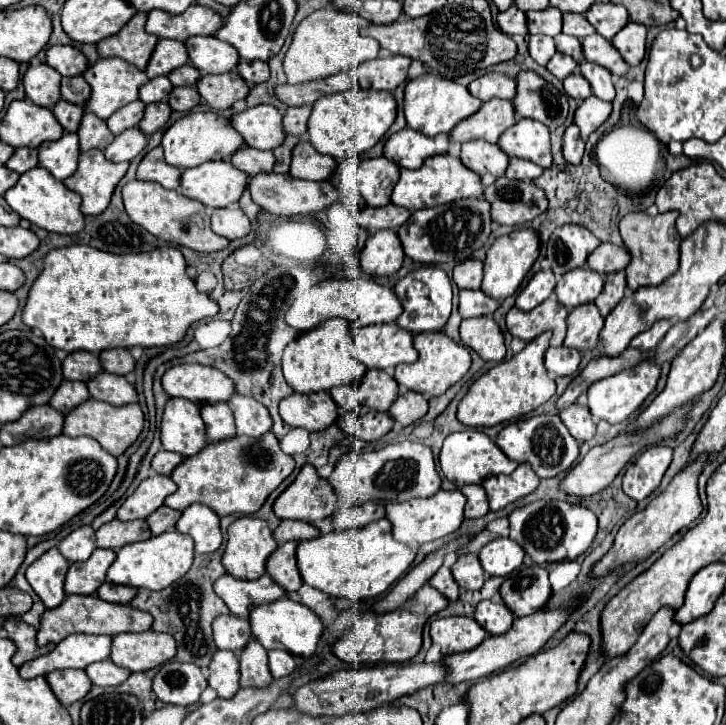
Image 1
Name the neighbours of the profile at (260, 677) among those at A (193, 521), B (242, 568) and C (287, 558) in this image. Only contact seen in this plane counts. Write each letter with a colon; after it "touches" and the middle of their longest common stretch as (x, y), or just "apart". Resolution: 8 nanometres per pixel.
A: apart
B: apart
C: apart

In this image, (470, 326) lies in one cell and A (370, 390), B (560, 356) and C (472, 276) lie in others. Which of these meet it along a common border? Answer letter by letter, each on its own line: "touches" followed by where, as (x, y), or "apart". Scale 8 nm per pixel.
A: apart
B: apart
C: apart

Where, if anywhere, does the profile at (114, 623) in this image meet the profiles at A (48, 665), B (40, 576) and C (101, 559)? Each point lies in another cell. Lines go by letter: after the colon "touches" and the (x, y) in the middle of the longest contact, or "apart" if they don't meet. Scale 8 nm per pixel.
A: touches (84, 633)
B: touches (57, 606)
C: touches (80, 594)

